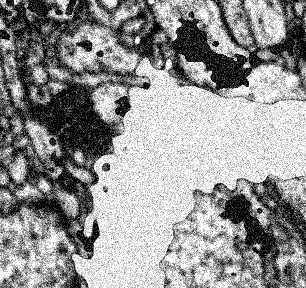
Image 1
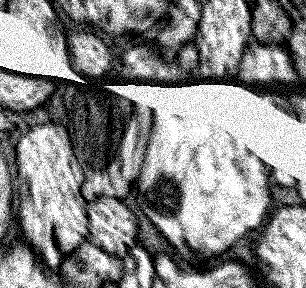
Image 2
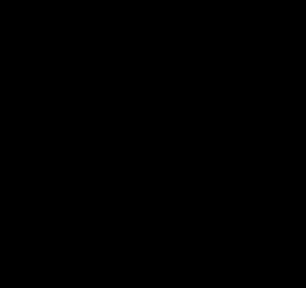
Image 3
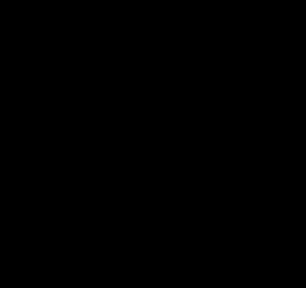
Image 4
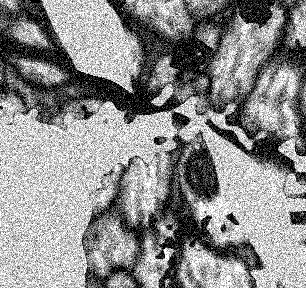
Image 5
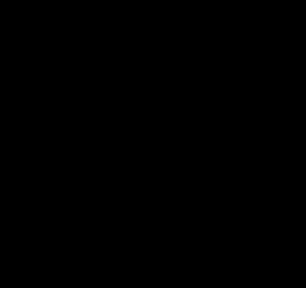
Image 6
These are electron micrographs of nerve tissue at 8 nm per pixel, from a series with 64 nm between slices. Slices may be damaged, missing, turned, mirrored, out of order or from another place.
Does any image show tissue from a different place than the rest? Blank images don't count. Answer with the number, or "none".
1

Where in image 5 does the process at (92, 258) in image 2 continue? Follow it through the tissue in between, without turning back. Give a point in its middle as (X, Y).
(110, 252)

